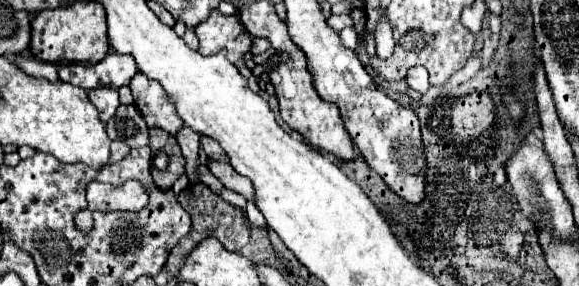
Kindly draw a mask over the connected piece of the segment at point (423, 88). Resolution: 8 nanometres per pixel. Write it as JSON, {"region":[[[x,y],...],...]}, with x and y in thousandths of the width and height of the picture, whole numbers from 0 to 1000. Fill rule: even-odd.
{"region":[[[710,234],[710,241],[703,248],[703,269],[699,269],[699,276],[703,276],[706,304],[717,311],[717,318],[724,318],[724,325],[737,325],[741,304],[744,304],[744,290],[741,290],[741,255],[737,255],[734,234]]]}

